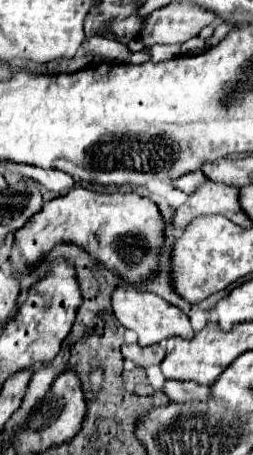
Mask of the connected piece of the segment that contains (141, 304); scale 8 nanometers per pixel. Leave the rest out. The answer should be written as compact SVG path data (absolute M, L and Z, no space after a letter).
M119 287L113 293L113 313L121 321L123 327L137 331L139 345L143 345L143 347L153 345L153 343L161 343L163 339L169 339L169 337L191 339L195 335L189 317L179 307L167 303L165 299L161 299L155 293L143 293L143 291Z

